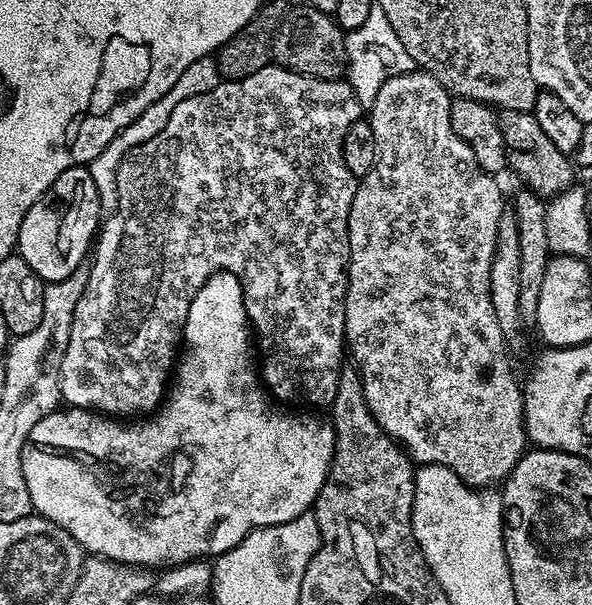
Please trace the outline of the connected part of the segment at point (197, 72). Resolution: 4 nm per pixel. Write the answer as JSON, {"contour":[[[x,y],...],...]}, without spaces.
{"contour":[[[212,55],[193,60],[191,66],[187,66],[183,70],[183,74],[177,76],[175,86],[171,86],[171,90],[161,93],[159,98],[155,98],[151,102],[151,106],[147,106],[143,110],[143,114],[139,114],[135,118],[135,122],[128,124],[127,127],[121,130],[119,135],[111,138],[111,142],[107,142],[107,146],[103,151],[87,166],[91,178],[95,182],[95,190],[99,194],[102,213],[112,214],[117,208],[117,168],[123,162],[125,155],[135,146],[155,138],[155,134],[159,134],[159,130],[163,130],[163,126],[167,126],[167,118],[171,118],[171,110],[175,110],[175,106],[179,102],[215,90],[215,86],[222,83],[222,80],[223,77],[217,68],[216,59]]]}

